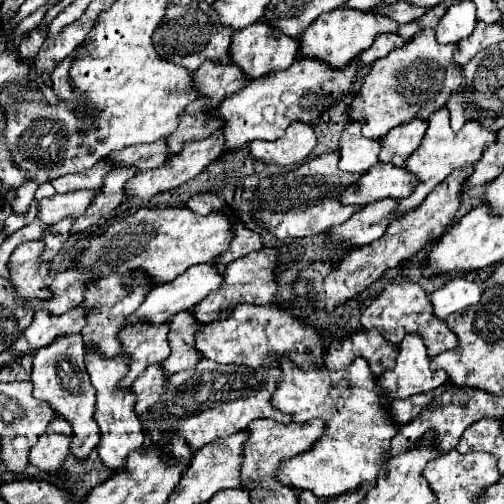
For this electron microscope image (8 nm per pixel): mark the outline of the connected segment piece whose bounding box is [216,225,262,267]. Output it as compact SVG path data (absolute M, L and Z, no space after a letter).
M238 225L236 237L232 239L228 253L220 255L220 257L216 259L216 265L218 265L218 267L226 267L226 265L222 265L222 263L230 263L230 261L234 261L234 259L238 259L238 257L244 257L246 253L260 251L260 249L262 249L260 235L254 233L254 231L250 231L250 229L244 227L244 225Z

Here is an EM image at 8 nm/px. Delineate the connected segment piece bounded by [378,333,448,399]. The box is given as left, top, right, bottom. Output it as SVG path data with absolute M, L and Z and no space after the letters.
M408 333L402 339L400 353L396 359L396 367L382 373L378 377L378 385L392 399L408 399L416 393L432 391L448 381L446 371L430 369L430 357L426 353L426 345L422 345L422 337L418 333Z

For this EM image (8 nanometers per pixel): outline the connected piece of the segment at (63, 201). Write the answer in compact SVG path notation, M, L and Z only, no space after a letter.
M78 189L74 193L64 193L64 195L56 193L50 199L42 199L38 203L40 219L44 223L52 225L52 223L58 223L64 217L80 217L90 207L90 201L94 201L94 195L98 195L98 191Z

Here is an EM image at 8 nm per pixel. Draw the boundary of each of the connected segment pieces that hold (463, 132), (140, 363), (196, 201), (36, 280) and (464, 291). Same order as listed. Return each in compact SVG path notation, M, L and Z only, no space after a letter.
M446 107L438 109L436 113L432 113L430 119L428 119L428 123L430 123L430 125L428 125L428 131L426 131L426 135L424 135L420 147L418 147L418 149L408 157L408 161L404 163L404 165L420 179L420 185L416 187L416 191L414 191L410 197L406 197L406 199L400 201L400 207L398 207L398 209L402 209L402 211L418 207L418 205L424 201L424 197L426 197L438 183L442 183L452 171L462 169L462 165L468 165L468 163L478 161L478 157L482 155L482 151L484 151L488 145L492 145L492 143L496 141L496 135L498 135L496 131L482 127L480 121L466 121L466 125L464 125L458 133L454 133L454 131L450 129L450 111L448 111Z
M166 323L162 325L130 325L120 331L124 353L132 357L130 371L122 379L122 387L130 387L148 365L160 363L170 355L170 343L166 341Z
M196 193L188 199L186 207L200 213L200 215L208 215L208 213L218 211L218 209L228 209L226 203L216 193Z
M26 241L10 257L10 283L22 299L50 299L50 261L40 261L42 243Z
M452 277L440 289L436 289L430 299L434 305L434 315L444 321L450 313L478 303L480 295L482 289L476 283L464 277Z

